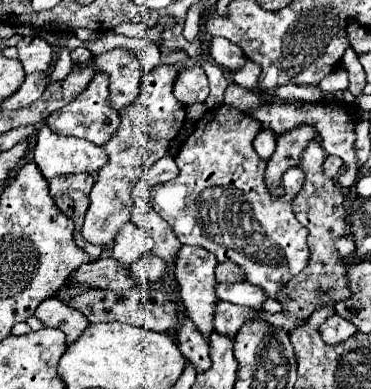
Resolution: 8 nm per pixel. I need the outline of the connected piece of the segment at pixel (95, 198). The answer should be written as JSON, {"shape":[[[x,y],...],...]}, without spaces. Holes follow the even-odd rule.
{"shape":[[[160,65],[150,69],[150,73],[146,73],[146,77],[142,79],[138,97],[120,111],[120,127],[104,145],[108,163],[98,171],[94,189],[90,193],[90,207],[82,225],[84,241],[100,245],[102,249],[110,249],[114,245],[118,229],[130,221],[130,189],[134,187],[134,181],[138,181],[138,177],[142,177],[142,173],[146,173],[150,165],[166,155],[166,145],[170,145],[170,141],[184,127],[186,107],[172,95],[176,73],[178,67],[174,65]],[[144,119],[154,119],[154,125],[146,123]]]}

